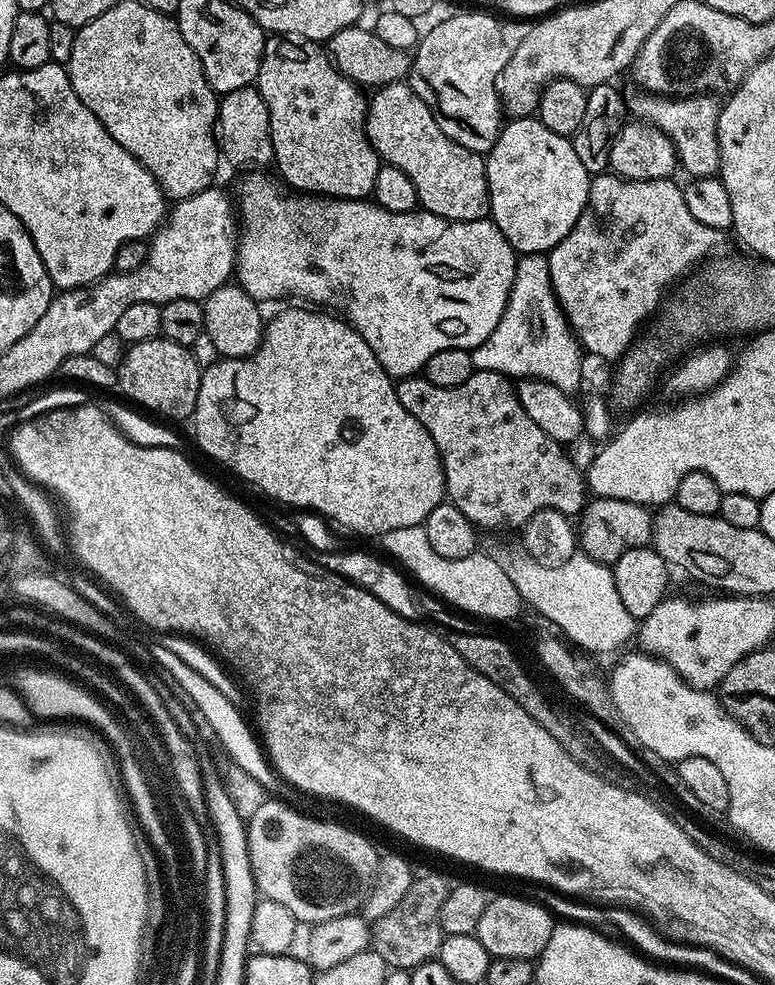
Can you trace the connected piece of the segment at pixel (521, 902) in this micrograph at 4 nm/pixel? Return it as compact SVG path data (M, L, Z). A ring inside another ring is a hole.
M493 895L486 910L482 910L482 918L478 918L474 935L478 942L482 942L482 946L486 946L491 957L526 958L535 961L541 954L547 952L553 927L553 913L549 912L543 903L535 904L524 896Z

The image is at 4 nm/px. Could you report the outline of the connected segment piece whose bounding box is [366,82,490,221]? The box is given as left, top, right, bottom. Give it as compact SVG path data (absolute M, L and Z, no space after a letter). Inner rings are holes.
M407 82L385 84L375 93L370 108L370 115L366 121L369 139L376 147L381 161L398 166L414 182L414 190L420 199L419 207L425 212L432 212L447 220L483 220L489 215L488 207L488 179L484 169L485 157L474 150L466 150L458 142L446 138L434 122L434 114L418 94L414 94L412 85Z

